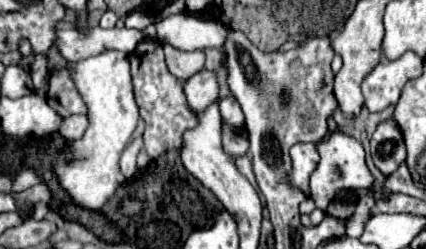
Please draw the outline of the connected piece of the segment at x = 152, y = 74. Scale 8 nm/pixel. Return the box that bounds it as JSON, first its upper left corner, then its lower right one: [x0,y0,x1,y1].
[130,40,198,160]

